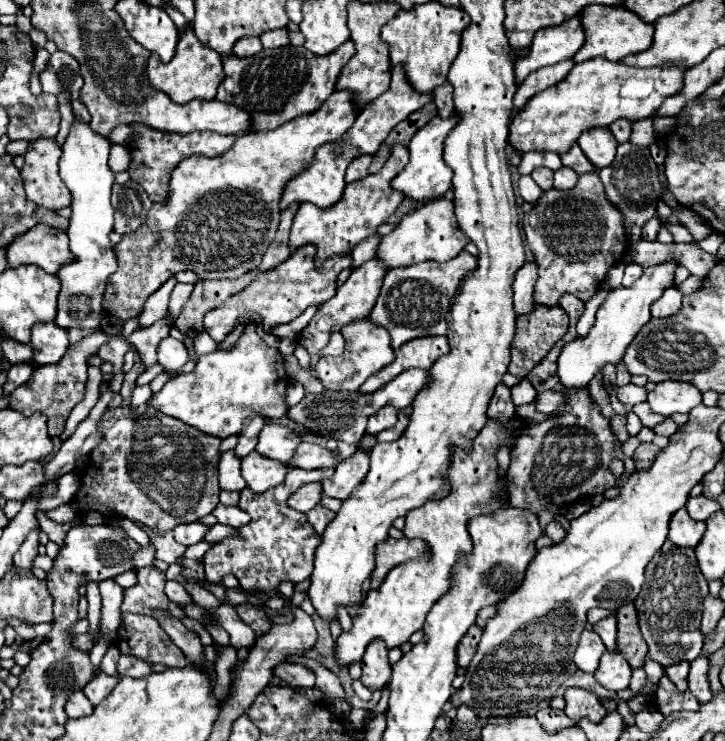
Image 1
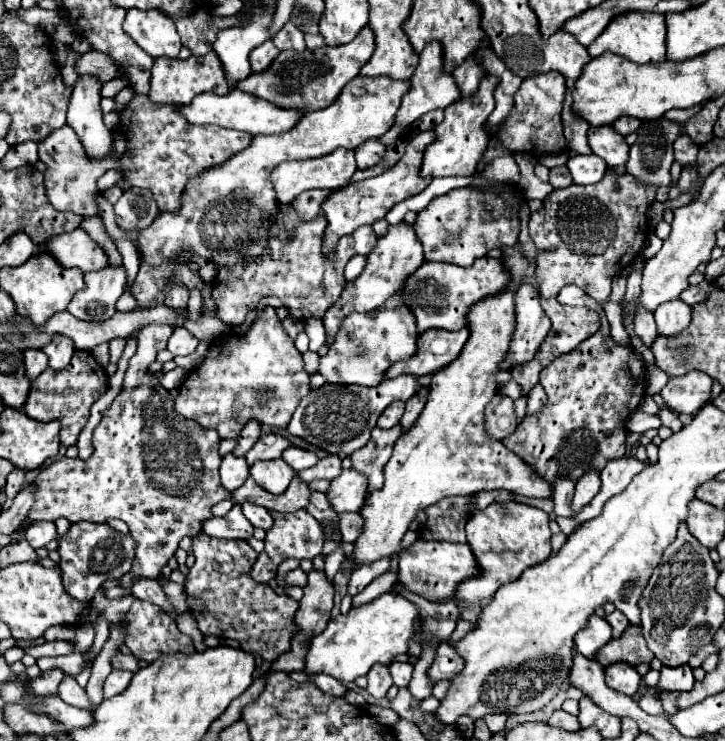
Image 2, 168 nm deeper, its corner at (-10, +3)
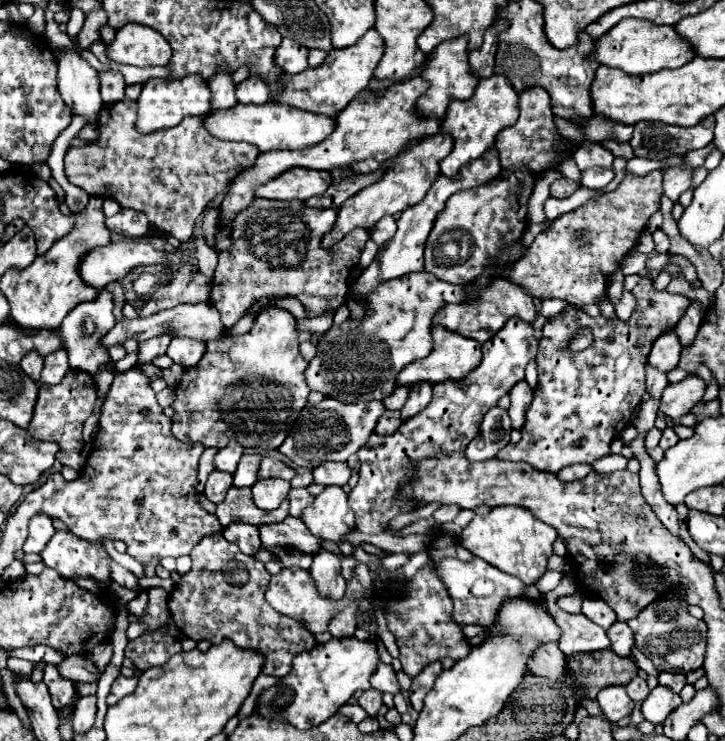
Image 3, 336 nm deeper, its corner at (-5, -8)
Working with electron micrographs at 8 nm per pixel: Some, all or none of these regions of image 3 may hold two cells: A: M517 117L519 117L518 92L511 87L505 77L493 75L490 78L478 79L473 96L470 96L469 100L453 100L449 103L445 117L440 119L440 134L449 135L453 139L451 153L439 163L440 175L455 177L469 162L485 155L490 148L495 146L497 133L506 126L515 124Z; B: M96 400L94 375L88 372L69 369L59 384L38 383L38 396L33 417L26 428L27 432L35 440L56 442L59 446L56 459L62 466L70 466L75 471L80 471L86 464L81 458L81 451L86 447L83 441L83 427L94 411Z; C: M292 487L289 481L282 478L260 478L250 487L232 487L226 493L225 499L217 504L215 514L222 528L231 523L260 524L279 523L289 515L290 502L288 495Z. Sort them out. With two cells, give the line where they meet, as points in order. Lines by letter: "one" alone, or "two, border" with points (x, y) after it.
A: one
B: one
C: two, border (250, 487), (252, 501), (267, 511), (274, 509), (287, 499)

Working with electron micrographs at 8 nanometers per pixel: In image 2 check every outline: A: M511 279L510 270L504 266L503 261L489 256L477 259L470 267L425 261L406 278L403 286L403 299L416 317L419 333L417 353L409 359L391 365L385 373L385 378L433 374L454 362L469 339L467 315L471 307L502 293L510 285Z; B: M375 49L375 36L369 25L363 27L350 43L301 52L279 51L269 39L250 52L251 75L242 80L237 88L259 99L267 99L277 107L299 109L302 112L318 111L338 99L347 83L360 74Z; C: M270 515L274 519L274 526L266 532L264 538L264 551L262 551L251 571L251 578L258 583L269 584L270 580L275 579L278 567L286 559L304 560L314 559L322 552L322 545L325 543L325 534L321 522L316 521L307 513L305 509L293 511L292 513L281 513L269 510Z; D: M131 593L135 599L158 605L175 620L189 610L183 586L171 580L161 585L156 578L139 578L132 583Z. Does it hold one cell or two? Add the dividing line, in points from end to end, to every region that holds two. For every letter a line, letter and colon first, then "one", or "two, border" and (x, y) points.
A: two, border (466, 326), (462, 326), (457, 330), (428, 328), (419, 334)
B: two, border (281, 51), (264, 71), (251, 73)
C: one
D: two, border (161, 585), (161, 590), (178, 614)

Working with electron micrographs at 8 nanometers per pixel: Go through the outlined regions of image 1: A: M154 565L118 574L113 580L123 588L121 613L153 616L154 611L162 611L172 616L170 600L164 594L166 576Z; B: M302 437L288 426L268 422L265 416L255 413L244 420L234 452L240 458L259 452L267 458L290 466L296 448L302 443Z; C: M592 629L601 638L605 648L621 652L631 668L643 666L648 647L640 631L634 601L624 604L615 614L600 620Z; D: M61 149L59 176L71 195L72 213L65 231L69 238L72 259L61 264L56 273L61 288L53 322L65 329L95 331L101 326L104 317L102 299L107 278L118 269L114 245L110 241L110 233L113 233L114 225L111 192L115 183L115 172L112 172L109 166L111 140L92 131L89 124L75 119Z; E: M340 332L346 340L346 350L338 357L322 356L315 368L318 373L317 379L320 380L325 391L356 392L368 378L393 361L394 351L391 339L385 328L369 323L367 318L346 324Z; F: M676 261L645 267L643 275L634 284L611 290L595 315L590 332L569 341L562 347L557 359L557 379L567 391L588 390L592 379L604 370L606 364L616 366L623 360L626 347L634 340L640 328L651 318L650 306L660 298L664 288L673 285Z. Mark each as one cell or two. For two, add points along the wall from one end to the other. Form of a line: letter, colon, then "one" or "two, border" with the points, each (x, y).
A: two, border (136, 570), (137, 578), (135, 584), (123, 589)
B: two, border (268, 422), (259, 431), (254, 448), (255, 451)
C: two, border (614, 614), (616, 618), (617, 649)
D: one
E: one
F: one

